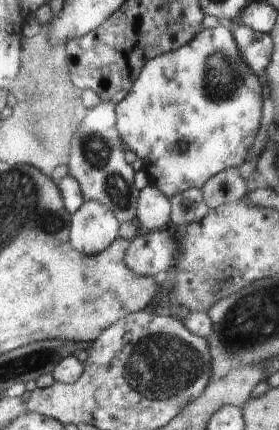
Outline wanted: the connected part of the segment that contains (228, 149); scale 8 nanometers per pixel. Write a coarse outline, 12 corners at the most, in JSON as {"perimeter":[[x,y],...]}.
{"perimeter":[[231,29],[151,58],[119,133],[168,198],[239,167],[260,79]]}

